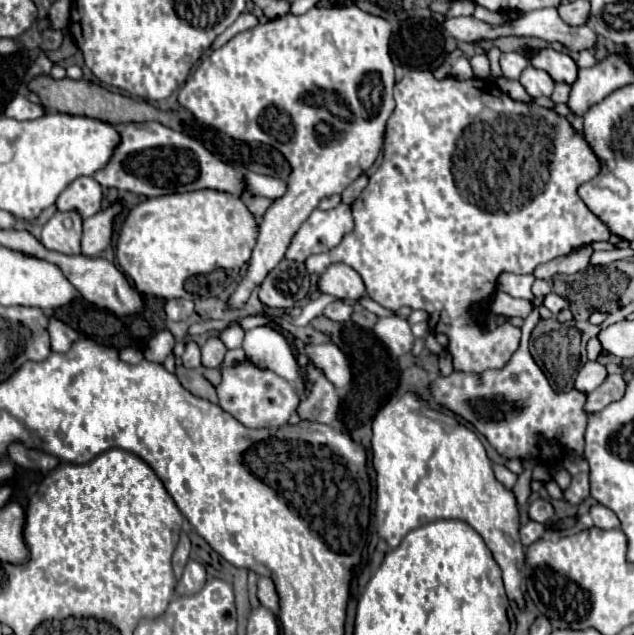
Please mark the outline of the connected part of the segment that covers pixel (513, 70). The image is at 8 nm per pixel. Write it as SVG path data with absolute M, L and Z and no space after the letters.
M509 52L501 56L501 70L509 80L517 80L527 66L529 66L529 58L519 52Z

